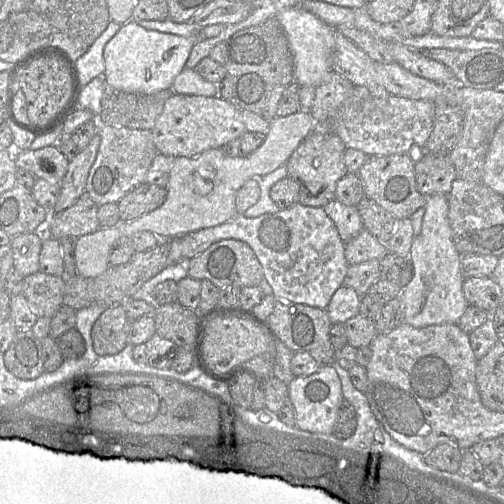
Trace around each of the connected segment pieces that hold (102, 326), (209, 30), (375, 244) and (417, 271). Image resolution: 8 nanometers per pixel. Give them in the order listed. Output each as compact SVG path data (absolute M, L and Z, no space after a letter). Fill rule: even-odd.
M108 305L92 328L93 348L98 355L115 355L129 344L132 320L123 306Z
M131 19L130 21L128 21L127 23L125 23L124 25L121 26L119 31L106 43L106 45L104 47L105 70L104 70L104 74L103 74L103 79L104 79L105 83L107 83L108 85L110 85L118 90L130 92L130 93L151 94L151 93L155 93L155 92L158 92L158 91L164 90L164 89L171 89L171 86L172 86L172 83L173 83L175 77L178 74L180 74L181 71L185 68L186 62L190 56L193 46L201 40L214 38L214 37L218 36L221 33L221 31L224 29L225 25L230 25L230 24L216 24L216 25L206 26L206 27L200 28L198 30L198 32L193 34L192 36L182 37L182 36L178 36L178 35L159 32L156 30L148 30L148 29L140 26L136 22L136 20Z
M362 229L357 236L345 243L345 257L349 265L381 259L387 252L386 243L378 240L366 229Z
M448 195L426 196L422 229L414 237L408 256L413 265L413 277L402 287L399 295L405 323L417 328L458 323L469 305L463 292L465 278L462 274L461 256L452 239Z

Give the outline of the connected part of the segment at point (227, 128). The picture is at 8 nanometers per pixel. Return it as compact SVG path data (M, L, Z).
M173 94L164 104L151 130L158 152L169 157L193 158L240 138L246 132L240 110L218 96Z

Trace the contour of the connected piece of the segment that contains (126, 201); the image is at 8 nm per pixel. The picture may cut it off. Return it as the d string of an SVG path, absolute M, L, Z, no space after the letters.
M141 183L118 202L121 221L132 221L154 211L165 202L167 194L166 187Z

